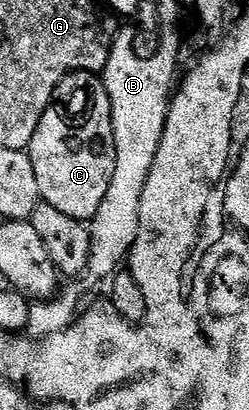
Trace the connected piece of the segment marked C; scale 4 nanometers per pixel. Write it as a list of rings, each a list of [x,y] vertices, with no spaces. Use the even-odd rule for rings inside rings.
[[[75,70],[54,89],[54,101],[44,112],[28,151],[36,172],[38,197],[64,216],[89,223],[96,216],[116,172],[116,140],[112,104],[103,79],[89,70]]]

